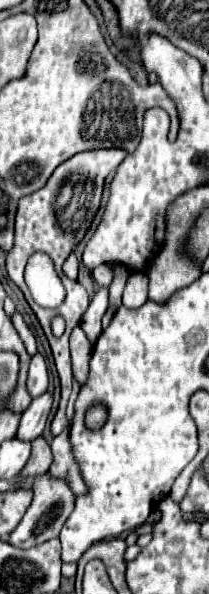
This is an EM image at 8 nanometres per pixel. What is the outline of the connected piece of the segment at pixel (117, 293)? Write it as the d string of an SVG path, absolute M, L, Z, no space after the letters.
M118 265L112 268L114 272L114 280L109 287L109 308L116 312L122 305L123 290L129 276L124 266Z

